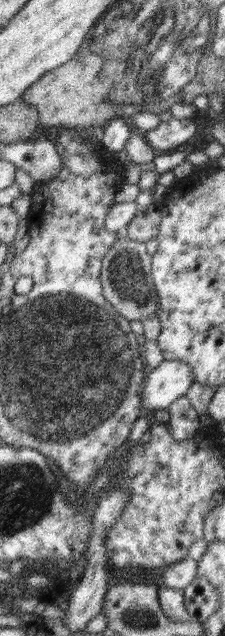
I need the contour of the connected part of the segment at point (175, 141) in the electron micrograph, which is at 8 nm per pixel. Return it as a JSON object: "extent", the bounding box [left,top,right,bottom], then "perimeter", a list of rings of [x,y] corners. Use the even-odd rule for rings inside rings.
{"extent":[140,116,197,153],"perimeter":[[[172,116],[168,123],[161,122],[155,129],[140,134],[151,148],[164,153],[187,143],[196,131],[197,127],[192,120],[179,120]]]}

